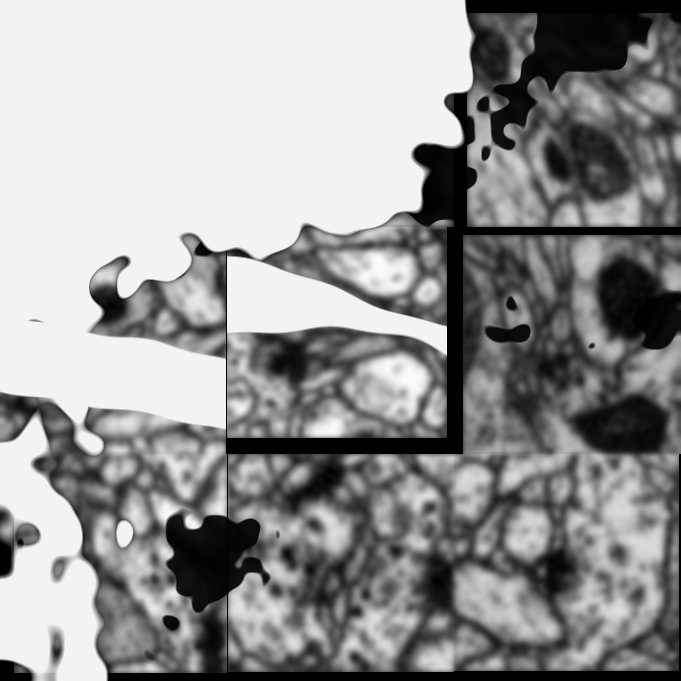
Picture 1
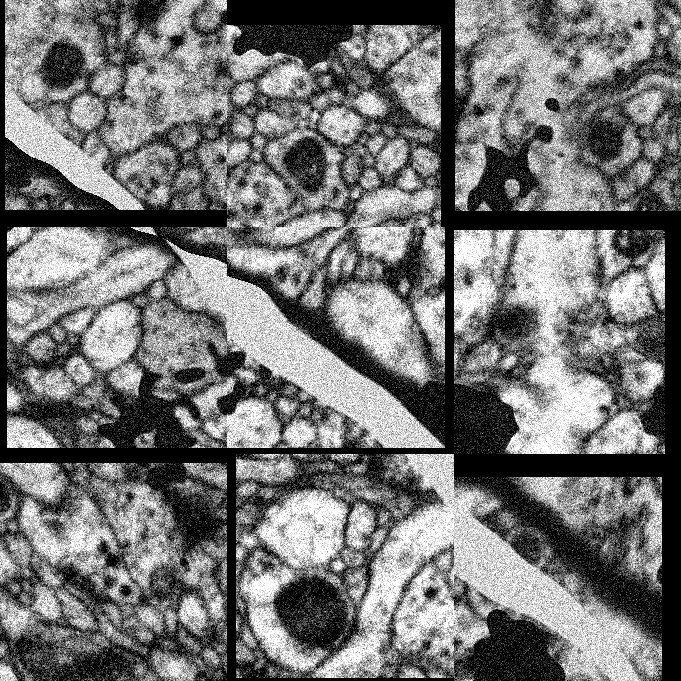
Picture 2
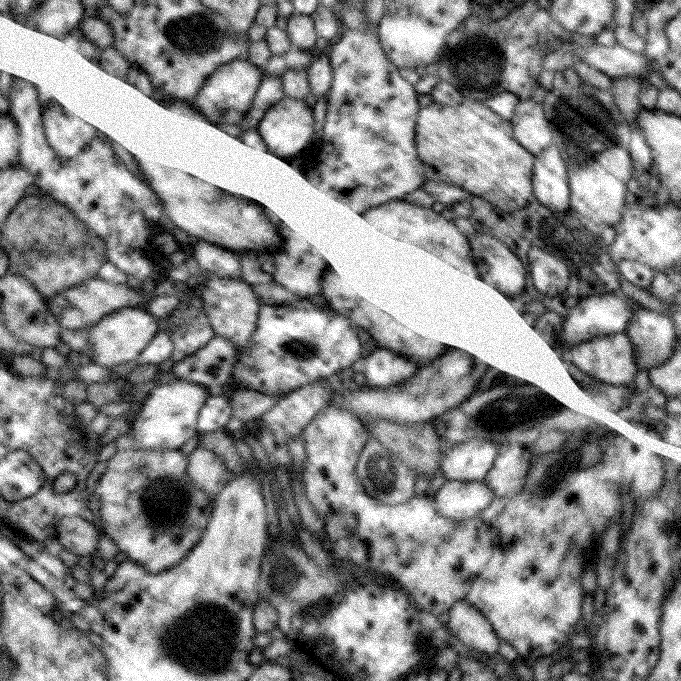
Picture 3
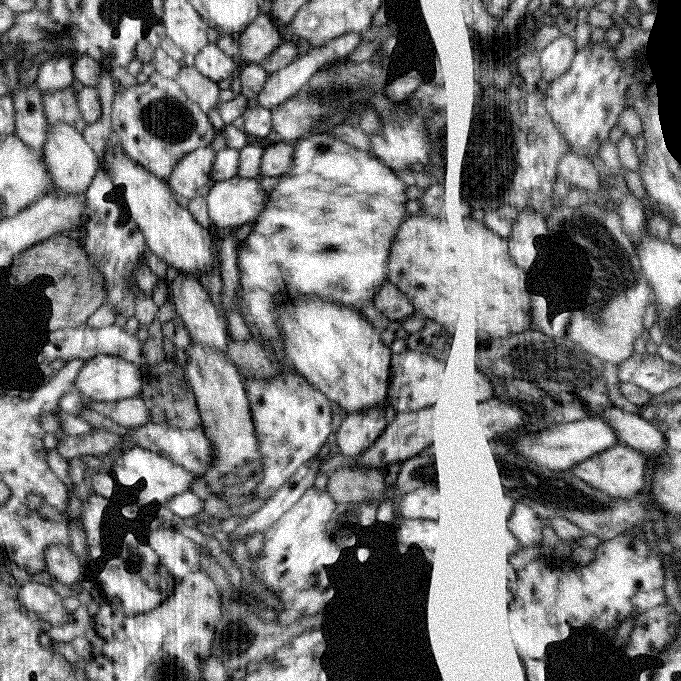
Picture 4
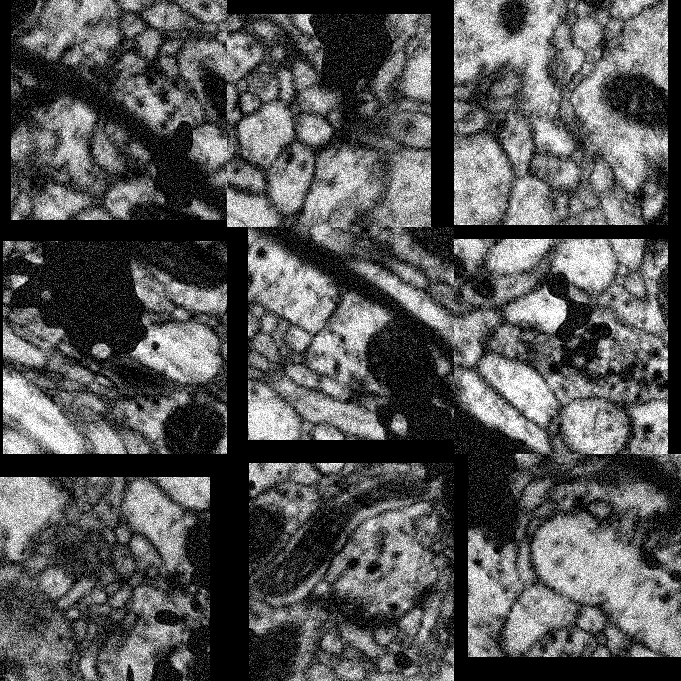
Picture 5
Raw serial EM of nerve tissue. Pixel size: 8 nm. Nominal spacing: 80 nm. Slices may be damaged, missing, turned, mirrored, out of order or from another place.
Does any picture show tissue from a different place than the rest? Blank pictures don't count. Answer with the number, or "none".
none

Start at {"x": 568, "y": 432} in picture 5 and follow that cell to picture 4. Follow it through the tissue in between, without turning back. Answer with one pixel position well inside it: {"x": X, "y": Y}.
{"x": 618, "y": 473}

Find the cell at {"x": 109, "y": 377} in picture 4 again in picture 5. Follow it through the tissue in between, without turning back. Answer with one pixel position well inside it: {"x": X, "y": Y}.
{"x": 185, "y": 351}

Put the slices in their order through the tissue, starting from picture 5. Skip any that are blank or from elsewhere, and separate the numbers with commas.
5, 2, 1, 3, 4

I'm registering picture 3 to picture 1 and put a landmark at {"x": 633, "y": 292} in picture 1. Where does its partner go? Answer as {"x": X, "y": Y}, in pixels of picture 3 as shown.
{"x": 172, "y": 494}

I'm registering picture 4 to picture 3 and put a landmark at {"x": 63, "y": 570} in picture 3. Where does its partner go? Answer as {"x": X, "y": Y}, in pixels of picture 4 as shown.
{"x": 48, "y": 594}

